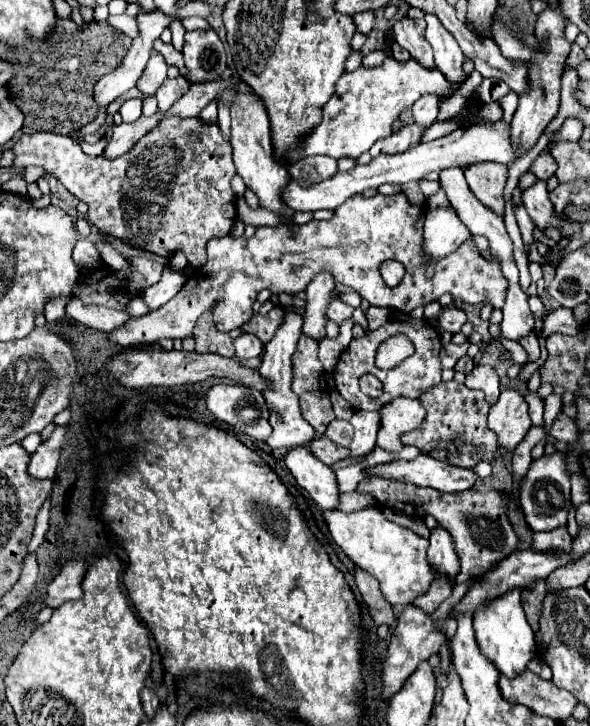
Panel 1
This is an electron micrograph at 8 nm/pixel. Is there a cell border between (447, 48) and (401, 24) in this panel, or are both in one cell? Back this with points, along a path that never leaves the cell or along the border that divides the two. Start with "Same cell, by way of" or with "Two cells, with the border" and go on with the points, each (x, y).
Two cells, with the border (424, 19), (427, 23), (425, 38), (432, 46), (435, 68)

